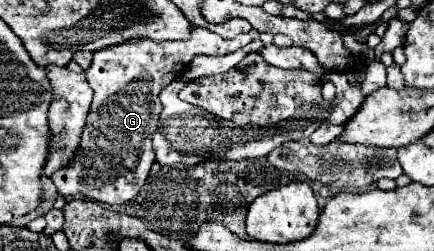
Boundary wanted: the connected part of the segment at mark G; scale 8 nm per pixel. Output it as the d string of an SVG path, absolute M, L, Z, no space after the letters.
M190 25L190 39L186 41L158 43L152 39L130 39L94 51L92 65L86 69L86 81L94 89L92 109L86 119L86 131L82 133L78 159L52 179L58 193L66 197L86 197L108 205L122 205L134 199L142 191L154 163L152 135L162 111L158 93L186 69L192 57L228 55L250 41L250 35L222 39L206 27Z

